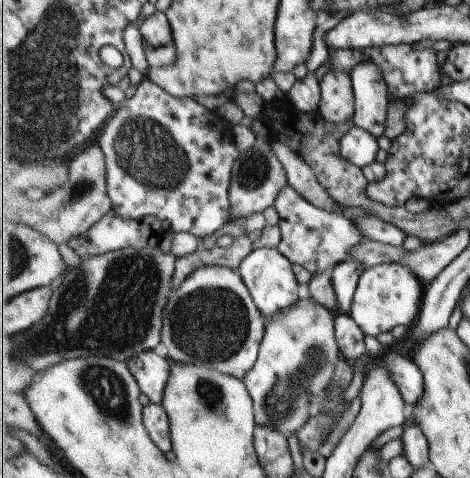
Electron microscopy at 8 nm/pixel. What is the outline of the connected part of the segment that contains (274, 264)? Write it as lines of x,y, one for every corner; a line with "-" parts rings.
278,247
254,249
242,261
238,270
247,283
256,305
258,305
267,320
276,317
276,315
280,314
280,311
284,311
284,309
298,303
300,282
299,279
296,279
295,264

